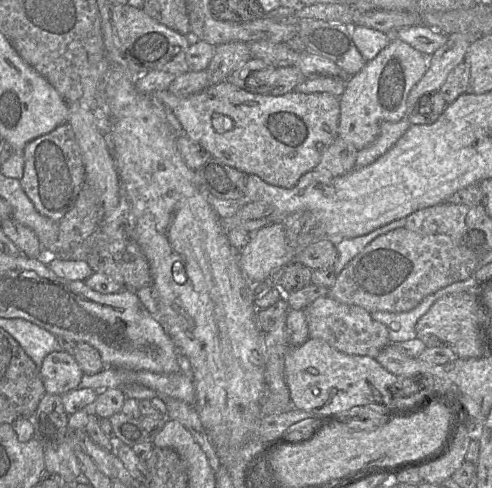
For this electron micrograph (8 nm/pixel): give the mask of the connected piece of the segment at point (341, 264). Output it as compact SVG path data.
M402 218L381 226L366 235L336 240L335 246L338 257L335 262L335 272L338 274L357 254L364 249L364 247L366 247L375 238L392 230L404 227L405 223L406 218Z

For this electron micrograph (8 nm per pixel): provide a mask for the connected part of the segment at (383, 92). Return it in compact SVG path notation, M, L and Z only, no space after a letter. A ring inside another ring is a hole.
M392 38L391 42L356 75L347 80L343 94L339 97L340 119L338 137L352 143L360 151L372 144L386 123L394 123L406 118L407 99L412 88L419 82L428 69L428 56L417 51L409 44Z

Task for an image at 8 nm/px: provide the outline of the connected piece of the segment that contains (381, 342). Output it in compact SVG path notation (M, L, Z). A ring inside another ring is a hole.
M327 295L317 298L304 311L309 337L321 339L344 353L376 357L390 344L387 327L374 320L371 313L361 306L346 304Z

